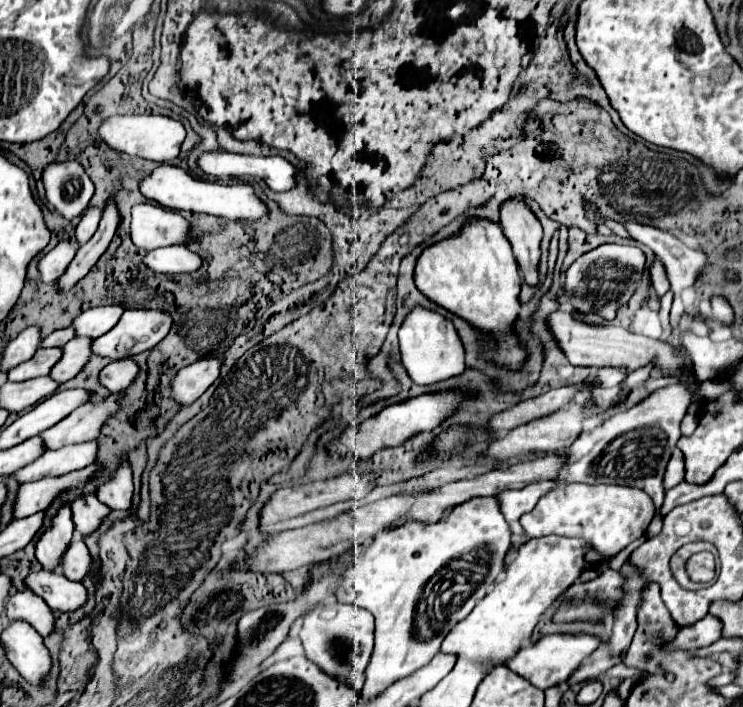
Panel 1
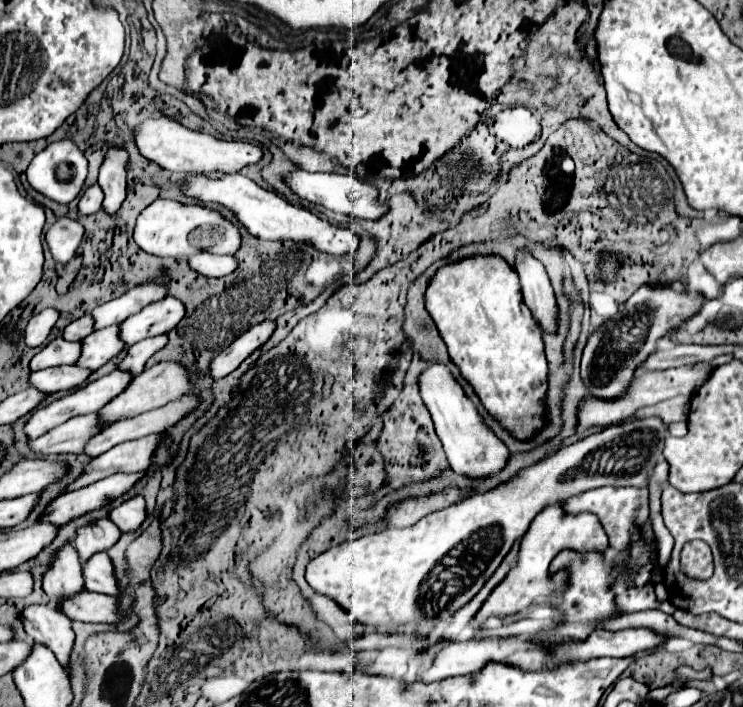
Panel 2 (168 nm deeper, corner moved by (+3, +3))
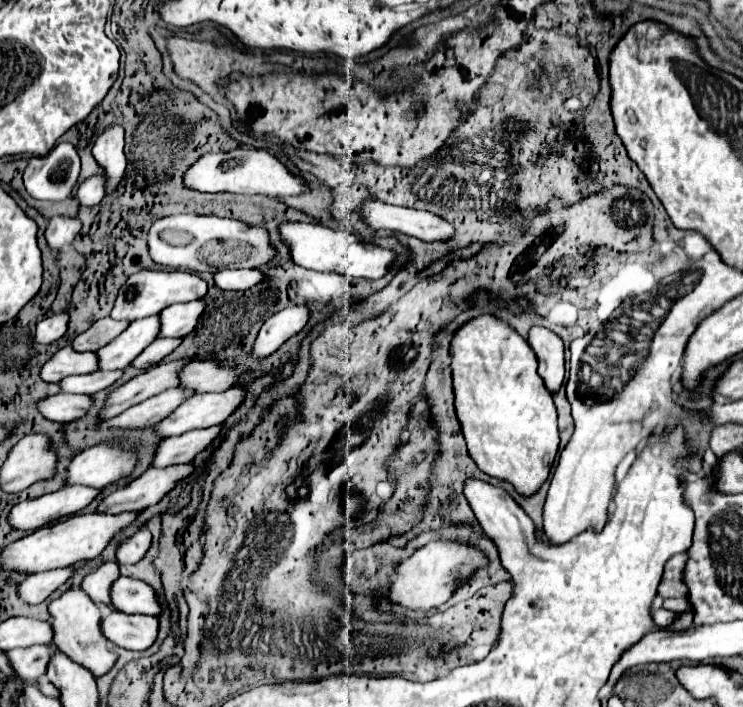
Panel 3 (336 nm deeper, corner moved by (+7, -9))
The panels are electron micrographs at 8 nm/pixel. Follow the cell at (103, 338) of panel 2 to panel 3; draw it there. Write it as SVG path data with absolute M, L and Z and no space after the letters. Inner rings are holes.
M158 316L132 322L122 336L98 348L98 370L124 370L152 340L156 340L158 326Z

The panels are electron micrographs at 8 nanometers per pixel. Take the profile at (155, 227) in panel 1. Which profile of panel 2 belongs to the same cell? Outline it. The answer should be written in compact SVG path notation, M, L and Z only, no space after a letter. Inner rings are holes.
M156 200L136 220L134 228L136 244L154 256L188 258L198 252L210 254L236 254L242 244L240 228L224 218L218 210L200 204L182 204L176 200Z

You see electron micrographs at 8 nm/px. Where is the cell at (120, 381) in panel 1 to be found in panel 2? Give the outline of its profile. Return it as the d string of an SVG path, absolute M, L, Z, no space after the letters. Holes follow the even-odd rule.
M160 334L160 336L154 336L154 338L140 340L138 344L128 348L128 354L126 354L124 362L120 364L120 370L128 370L128 372L134 372L134 374L140 374L144 370L146 360L152 354L156 354L158 350L162 350L166 344L168 344L168 334Z

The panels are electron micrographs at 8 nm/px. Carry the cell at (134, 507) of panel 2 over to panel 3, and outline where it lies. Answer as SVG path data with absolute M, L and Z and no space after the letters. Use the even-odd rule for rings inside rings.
M140 526L134 536L130 536L128 540L120 540L118 550L116 550L116 560L120 564L138 562L146 554L146 550L150 548L150 542L152 542L150 530L146 526Z

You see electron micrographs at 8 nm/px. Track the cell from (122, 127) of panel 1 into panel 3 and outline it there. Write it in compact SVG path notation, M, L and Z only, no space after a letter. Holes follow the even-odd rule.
M236 148L232 152L210 152L202 154L190 168L186 168L182 184L196 192L236 192L236 194L264 194L270 198L294 196L306 190L304 182L292 176L282 162L278 162L266 150L254 148Z

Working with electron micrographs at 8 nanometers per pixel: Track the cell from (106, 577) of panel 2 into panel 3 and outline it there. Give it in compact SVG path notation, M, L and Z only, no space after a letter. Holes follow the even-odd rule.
M120 576L118 580L114 580L110 588L110 606L124 614L160 614L160 604L154 590L148 584L128 576Z

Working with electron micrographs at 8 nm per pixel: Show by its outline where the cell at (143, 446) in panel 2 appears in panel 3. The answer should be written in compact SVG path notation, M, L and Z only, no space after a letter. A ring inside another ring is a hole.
M212 426L206 430L190 430L180 436L164 438L154 452L152 468L166 468L176 464L188 464L192 458L204 450L220 432L222 426Z

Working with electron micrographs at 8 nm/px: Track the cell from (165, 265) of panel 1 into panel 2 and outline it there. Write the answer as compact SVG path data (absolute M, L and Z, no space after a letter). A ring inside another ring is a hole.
M200 252L198 256L190 256L188 262L190 262L192 270L196 270L204 276L212 276L212 278L228 276L238 268L236 256L216 256L216 254L208 254L208 252Z

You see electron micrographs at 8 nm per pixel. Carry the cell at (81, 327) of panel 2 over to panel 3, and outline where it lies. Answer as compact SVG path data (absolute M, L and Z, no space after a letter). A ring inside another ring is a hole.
M110 316L94 322L86 332L78 334L70 346L76 352L94 352L98 348L102 348L104 344L108 344L112 338L116 338L124 328L128 326L128 322L116 322Z

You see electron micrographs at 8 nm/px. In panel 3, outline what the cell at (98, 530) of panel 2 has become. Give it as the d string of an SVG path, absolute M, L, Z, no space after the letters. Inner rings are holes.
M112 560L102 562L96 570L88 572L82 580L82 590L96 602L96 604L106 604L108 600L108 590L110 584L120 576L118 564Z

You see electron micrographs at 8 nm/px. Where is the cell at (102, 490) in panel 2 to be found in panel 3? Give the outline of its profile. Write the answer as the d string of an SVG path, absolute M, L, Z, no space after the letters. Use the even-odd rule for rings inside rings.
M190 464L170 466L170 468L148 468L142 476L134 478L130 484L116 488L98 504L96 512L122 514L138 512L152 504L158 504L164 494L168 494L178 480L186 478L192 472Z

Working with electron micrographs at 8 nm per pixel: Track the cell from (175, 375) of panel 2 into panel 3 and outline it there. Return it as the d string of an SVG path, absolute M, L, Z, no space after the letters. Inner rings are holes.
M190 362L178 370L180 388L190 390L192 394L222 392L236 384L238 372L218 368L214 362Z

